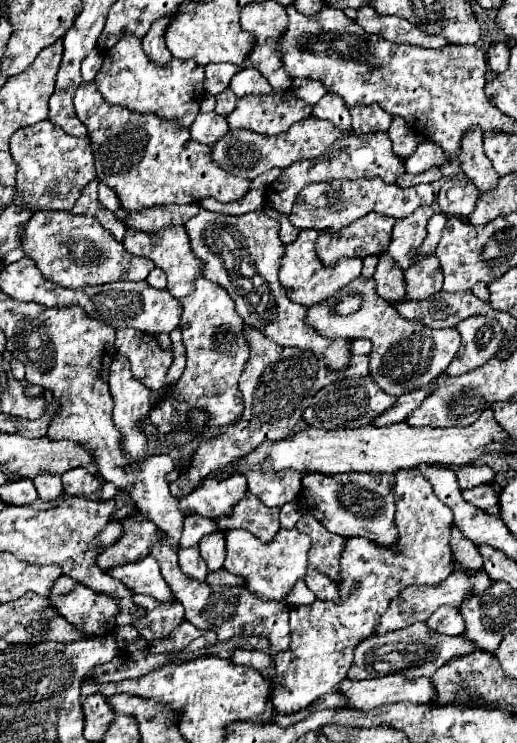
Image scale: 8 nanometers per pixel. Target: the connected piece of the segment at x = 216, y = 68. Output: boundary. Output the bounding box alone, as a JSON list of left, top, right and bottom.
[204,63,244,95]

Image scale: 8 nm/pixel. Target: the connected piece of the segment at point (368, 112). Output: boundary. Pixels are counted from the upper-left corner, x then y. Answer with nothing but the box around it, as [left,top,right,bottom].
[350,105,392,133]

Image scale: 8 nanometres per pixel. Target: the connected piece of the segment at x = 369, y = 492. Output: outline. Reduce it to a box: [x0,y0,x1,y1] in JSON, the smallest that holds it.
[302,473,394,545]

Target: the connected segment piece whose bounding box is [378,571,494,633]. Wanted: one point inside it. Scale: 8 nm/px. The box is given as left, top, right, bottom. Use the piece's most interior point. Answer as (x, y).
(415, 603)

